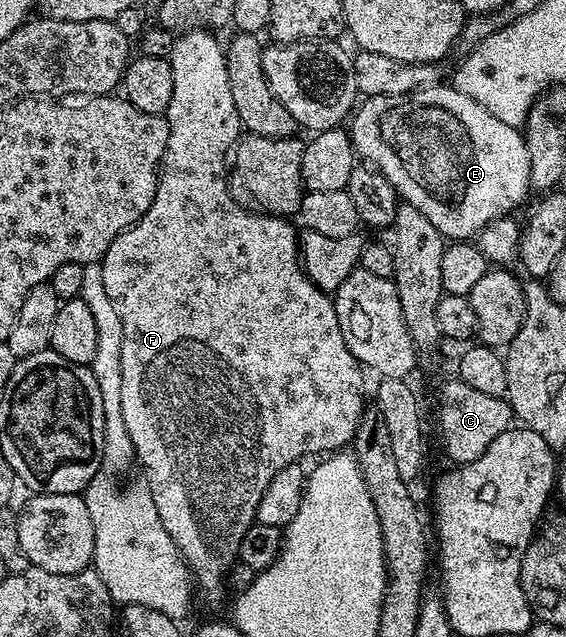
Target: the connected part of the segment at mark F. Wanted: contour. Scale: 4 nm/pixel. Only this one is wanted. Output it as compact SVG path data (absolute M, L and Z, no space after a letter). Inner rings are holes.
M190 27L175 36L168 58L172 67L172 99L164 114L170 134L158 175L158 190L145 215L115 239L112 247L108 247L102 256L100 264L104 271L104 287L108 291L108 299L112 299L116 315L120 315L120 327L124 327L124 343L120 347L120 371L124 371L120 411L124 411L124 427L128 427L128 439L132 439L134 456L137 464L142 464L146 472L145 484L155 500L160 521L189 565L197 588L202 588L210 597L218 597L222 593L222 580L225 577L227 580L239 560L238 548L244 535L256 524L260 499L264 499L264 491L268 491L268 483L272 483L276 471L284 471L284 467L291 463L301 462L305 453L329 455L345 450L353 442L364 412L364 369L344 341L331 294L325 289L319 289L302 267L299 234L296 229L294 233L291 222L272 213L251 211L230 193L228 158L244 130L236 111L236 103L232 99L232 91L228 87L223 42L218 42L210 33L213 32L206 27Z

